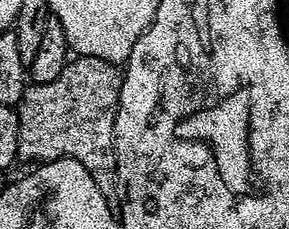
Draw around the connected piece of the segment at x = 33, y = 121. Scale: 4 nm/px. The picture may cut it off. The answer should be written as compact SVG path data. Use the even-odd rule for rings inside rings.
M81 55L73 58L62 69L62 73L54 81L49 83L32 83L25 86L24 96L20 98L18 110L20 112L20 155L23 158L36 159L40 163L51 163L54 159L77 159L79 163L84 164L84 168L92 172L94 181L98 185L98 189L109 201L115 200L118 195L118 180L116 178L116 110L120 104L120 90L124 85L124 77L121 68L115 63L106 61L102 57L90 57L89 55Z

